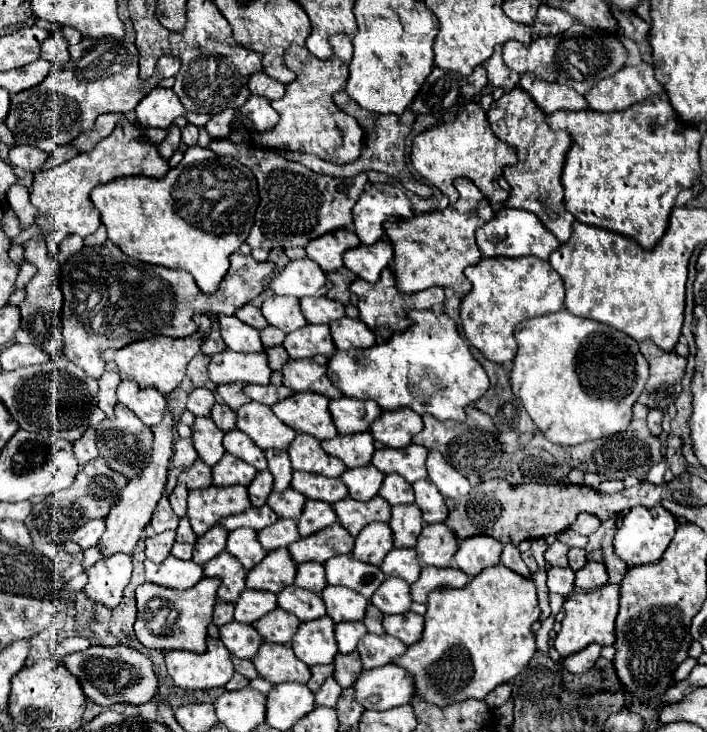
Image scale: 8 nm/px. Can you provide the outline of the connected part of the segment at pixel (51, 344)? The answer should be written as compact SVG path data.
M38 236L24 244L24 258L38 268L36 276L26 286L26 300L20 304L20 328L16 330L16 342L20 344L36 344L52 354L52 358L62 356L62 334L60 334L60 318L62 318L62 290L60 290L60 272L52 256L46 248L46 238Z

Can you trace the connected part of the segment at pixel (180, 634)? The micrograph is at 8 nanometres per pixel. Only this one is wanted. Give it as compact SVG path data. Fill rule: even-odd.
M202 578L190 590L170 590L162 586L154 586L150 582L136 588L138 602L138 618L134 624L136 638L146 648L156 648L162 652L168 650L188 650L188 652L206 652L206 628L212 622L212 610L218 600L216 590L220 580Z

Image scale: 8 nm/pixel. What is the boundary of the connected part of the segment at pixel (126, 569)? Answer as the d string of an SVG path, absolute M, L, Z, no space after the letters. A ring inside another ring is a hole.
M118 552L114 556L102 558L92 568L88 568L90 582L84 588L84 592L94 604L114 608L122 600L122 592L130 582L130 574L132 574L132 556Z

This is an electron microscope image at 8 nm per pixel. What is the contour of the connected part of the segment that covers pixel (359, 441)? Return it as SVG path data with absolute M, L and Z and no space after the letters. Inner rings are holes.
M370 432L336 436L332 440L324 440L322 448L326 454L342 460L346 468L360 468L370 464L370 458L374 454L374 438Z

